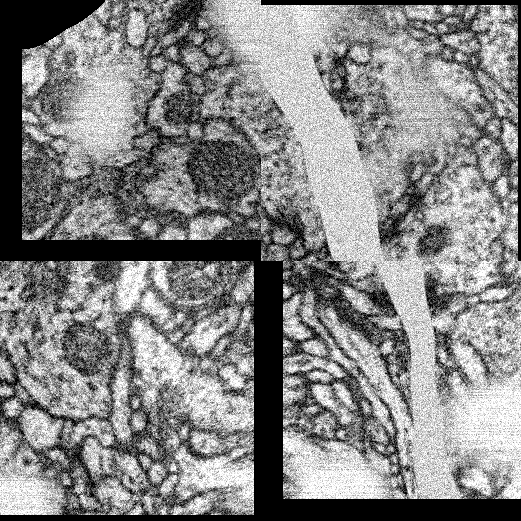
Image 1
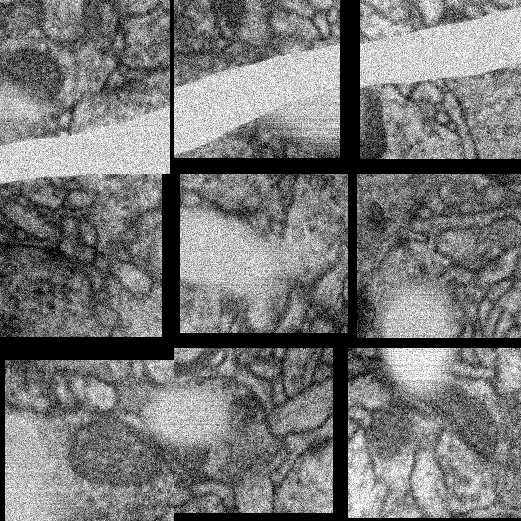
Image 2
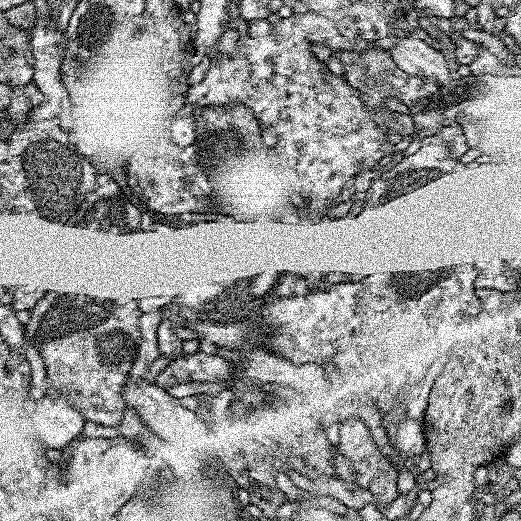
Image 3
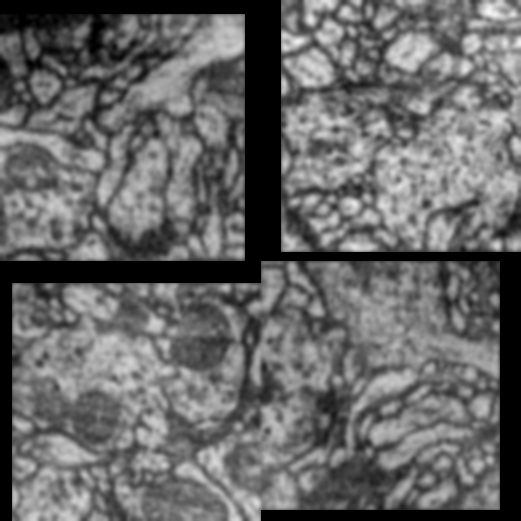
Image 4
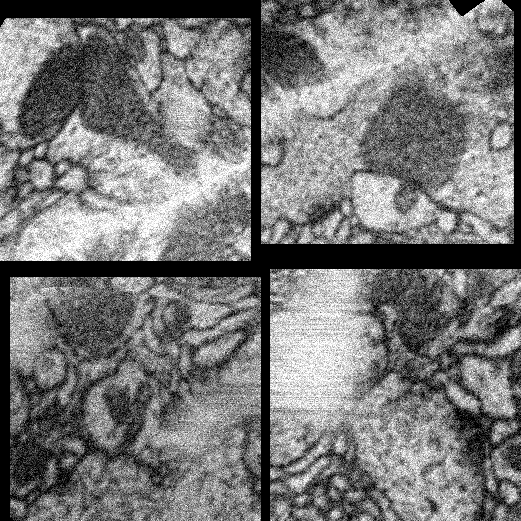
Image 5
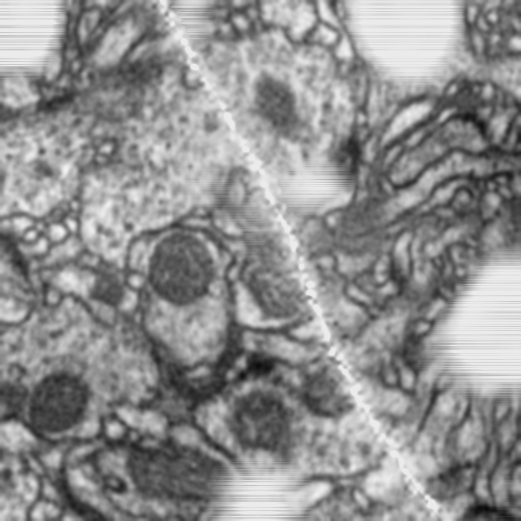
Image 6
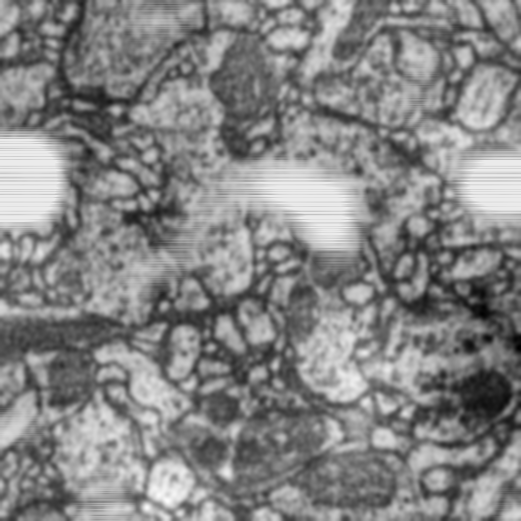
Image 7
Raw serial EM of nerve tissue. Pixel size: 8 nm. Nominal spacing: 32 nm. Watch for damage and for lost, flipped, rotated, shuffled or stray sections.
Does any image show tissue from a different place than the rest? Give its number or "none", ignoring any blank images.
5

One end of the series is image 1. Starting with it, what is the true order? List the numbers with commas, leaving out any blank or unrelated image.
1, 6, 4, 3, 2, 7

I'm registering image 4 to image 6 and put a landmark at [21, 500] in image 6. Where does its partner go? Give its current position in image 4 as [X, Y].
[74, 510]

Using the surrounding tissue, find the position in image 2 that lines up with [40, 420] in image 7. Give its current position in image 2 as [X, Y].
[405, 484]

